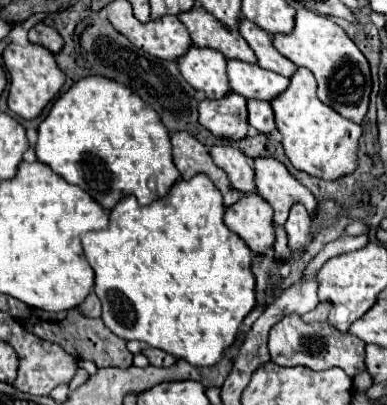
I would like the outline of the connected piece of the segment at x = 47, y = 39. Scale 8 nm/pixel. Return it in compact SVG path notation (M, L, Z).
M37 23L37 25L29 31L29 41L47 47L47 49L53 51L53 53L57 53L57 51L63 47L63 39L61 39L61 35L57 33L57 29L51 27L51 25L45 25L45 23Z

